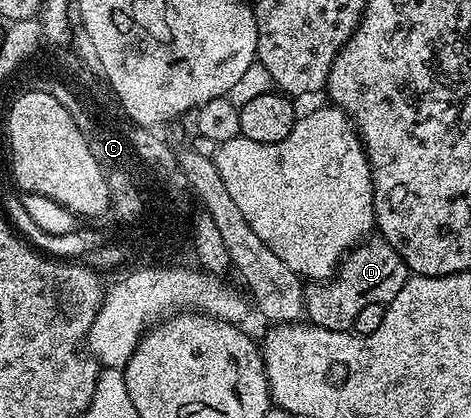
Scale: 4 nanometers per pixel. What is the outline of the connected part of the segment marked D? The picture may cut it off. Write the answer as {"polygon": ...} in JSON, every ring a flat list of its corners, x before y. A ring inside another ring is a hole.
{"polygon":[[364,240,356,244,340,260,330,279,304,284,305,317,310,324,320,325,326,329,350,330,354,326,358,313,361,312,361,307,386,306,387,302,397,295,397,291,401,291,401,287,407,282,409,276,407,264,403,262,401,255,397,255,397,251,388,241,374,240]]}

